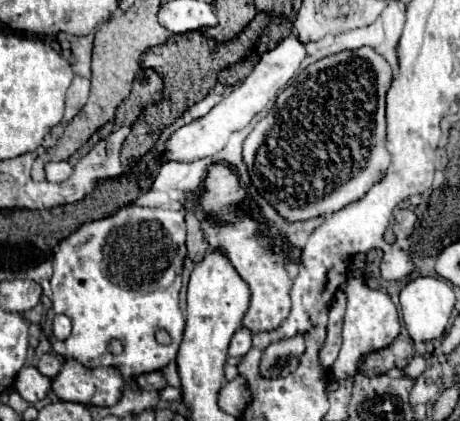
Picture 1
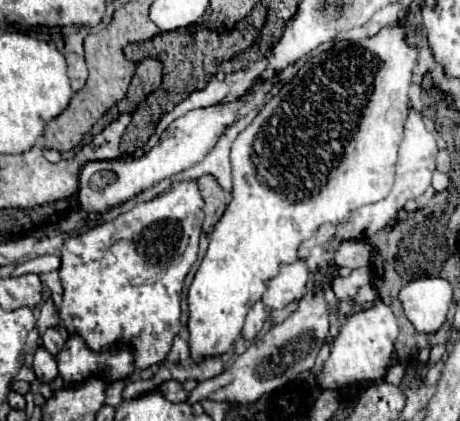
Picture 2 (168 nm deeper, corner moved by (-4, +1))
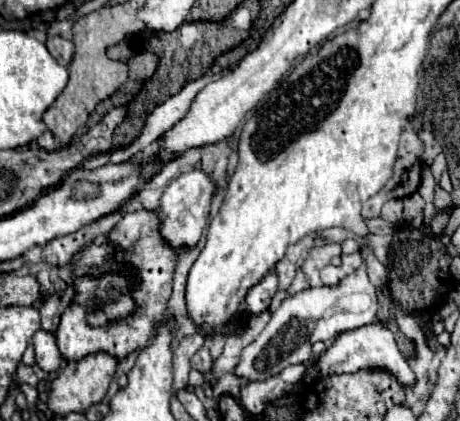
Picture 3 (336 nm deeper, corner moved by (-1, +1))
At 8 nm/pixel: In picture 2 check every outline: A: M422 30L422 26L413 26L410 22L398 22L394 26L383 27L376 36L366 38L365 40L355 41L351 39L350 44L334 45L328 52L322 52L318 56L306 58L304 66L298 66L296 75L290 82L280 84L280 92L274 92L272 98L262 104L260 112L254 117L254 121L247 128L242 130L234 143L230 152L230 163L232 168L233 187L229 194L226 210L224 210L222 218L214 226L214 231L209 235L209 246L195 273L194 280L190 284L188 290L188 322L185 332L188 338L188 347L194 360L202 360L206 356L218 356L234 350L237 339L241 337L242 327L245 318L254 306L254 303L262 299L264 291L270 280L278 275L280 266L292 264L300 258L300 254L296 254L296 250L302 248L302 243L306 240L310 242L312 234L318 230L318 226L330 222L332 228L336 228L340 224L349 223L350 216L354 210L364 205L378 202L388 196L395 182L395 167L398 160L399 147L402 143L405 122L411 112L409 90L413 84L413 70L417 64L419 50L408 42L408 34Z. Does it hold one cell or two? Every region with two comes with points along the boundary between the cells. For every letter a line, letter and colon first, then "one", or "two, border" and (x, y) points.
A: one

